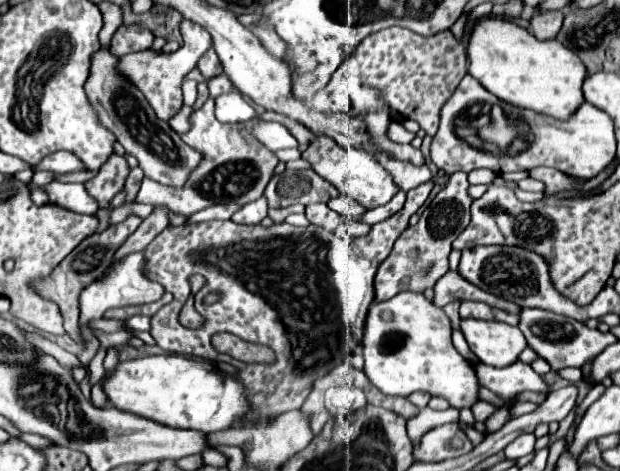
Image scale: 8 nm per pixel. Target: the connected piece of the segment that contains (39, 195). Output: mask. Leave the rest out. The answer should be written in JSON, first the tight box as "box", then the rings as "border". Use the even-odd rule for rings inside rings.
{"box":[28,182,48,206],"border":[[[30,182],[28,186],[30,186],[30,196],[34,204],[38,204],[38,206],[48,204],[48,194],[46,194],[46,190],[42,186],[36,186],[34,182]]]}

